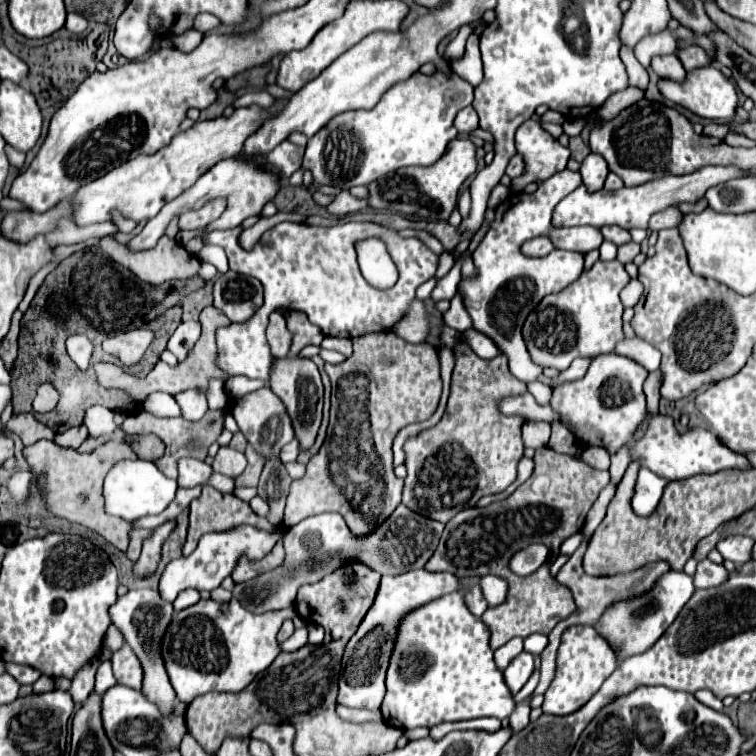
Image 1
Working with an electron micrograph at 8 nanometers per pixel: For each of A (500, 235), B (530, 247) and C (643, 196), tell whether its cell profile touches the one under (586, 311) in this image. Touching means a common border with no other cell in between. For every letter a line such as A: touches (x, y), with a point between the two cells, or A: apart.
A: touches (532, 311)
B: apart
C: apart

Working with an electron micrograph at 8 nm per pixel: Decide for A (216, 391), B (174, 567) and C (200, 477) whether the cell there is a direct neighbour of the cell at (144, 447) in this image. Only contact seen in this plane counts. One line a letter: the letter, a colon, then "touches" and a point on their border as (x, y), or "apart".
A: apart
B: apart
C: apart

